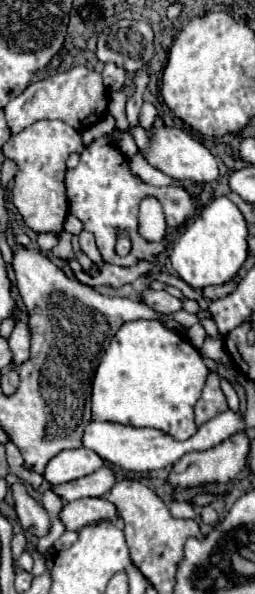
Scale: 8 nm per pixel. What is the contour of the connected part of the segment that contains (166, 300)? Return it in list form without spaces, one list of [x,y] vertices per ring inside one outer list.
[[[144,289],[140,293],[142,303],[146,303],[148,307],[152,307],[154,311],[160,313],[176,313],[182,309],[182,301],[172,297],[168,291],[154,291],[154,289]]]

